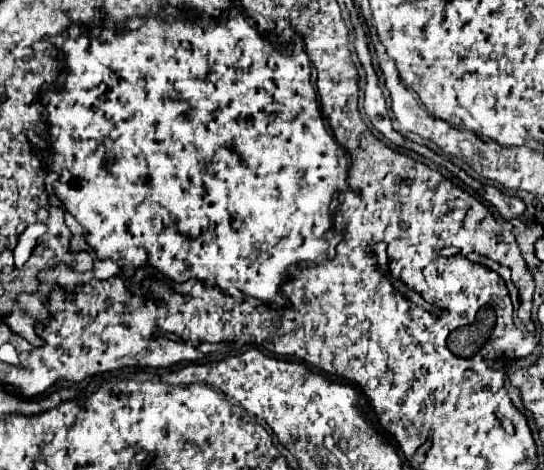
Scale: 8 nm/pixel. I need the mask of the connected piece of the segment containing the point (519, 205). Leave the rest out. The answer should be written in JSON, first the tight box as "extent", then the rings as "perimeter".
{"extent":[484,186,526,220],"perimeter":[[[494,186],[484,188],[484,200],[488,200],[502,214],[504,220],[518,218],[526,210],[524,202],[518,196],[508,196],[508,194],[504,194],[502,190],[498,190]]]}

